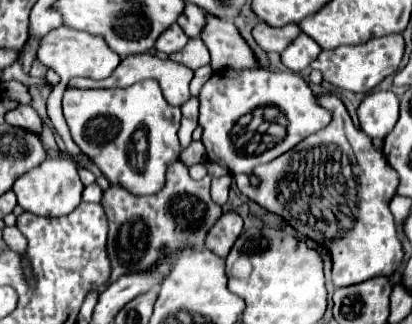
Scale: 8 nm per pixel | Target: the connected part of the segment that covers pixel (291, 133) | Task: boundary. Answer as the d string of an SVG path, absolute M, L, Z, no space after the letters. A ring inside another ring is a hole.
M222 69L216 71L200 91L200 127L204 129L202 143L206 155L232 175L252 173L256 165L270 163L328 123L330 111L316 103L308 83L292 71Z

